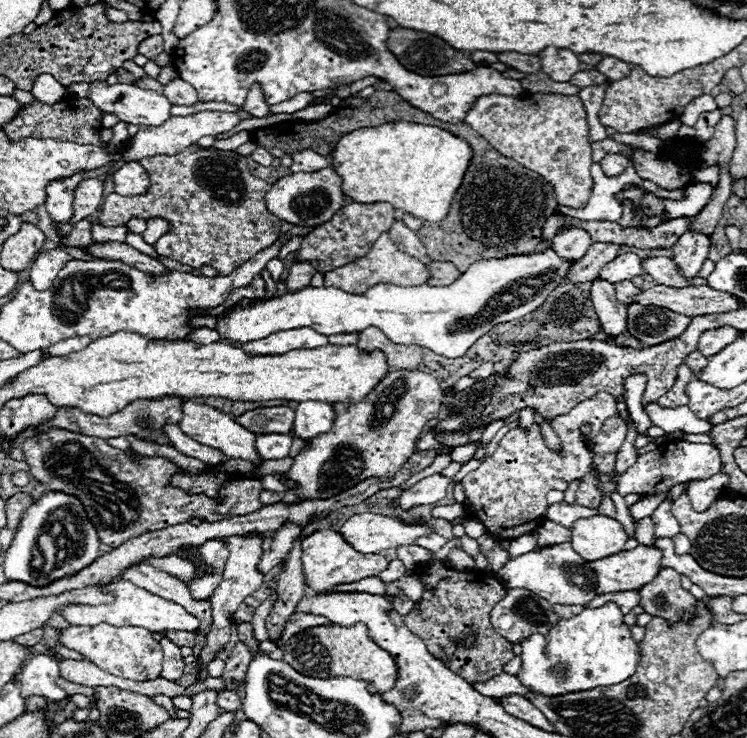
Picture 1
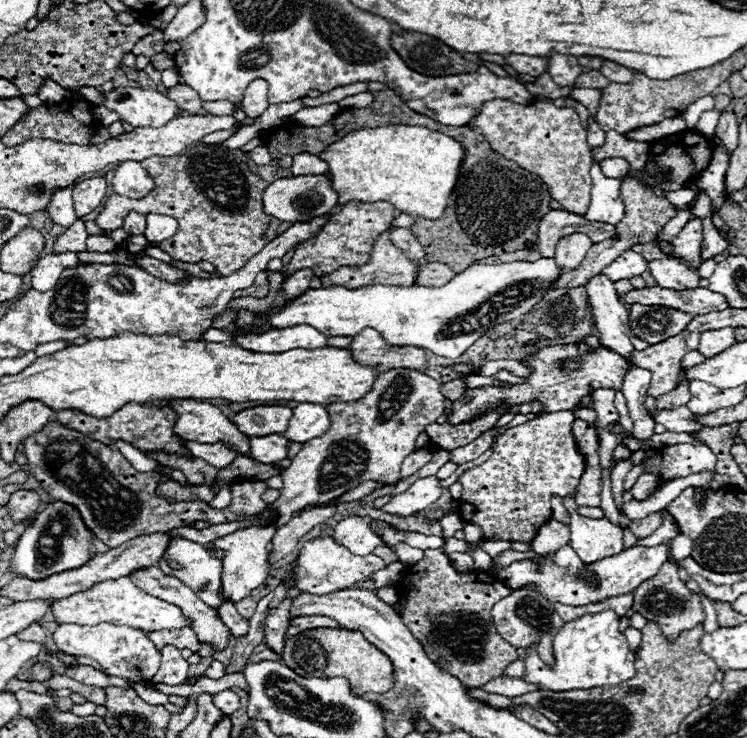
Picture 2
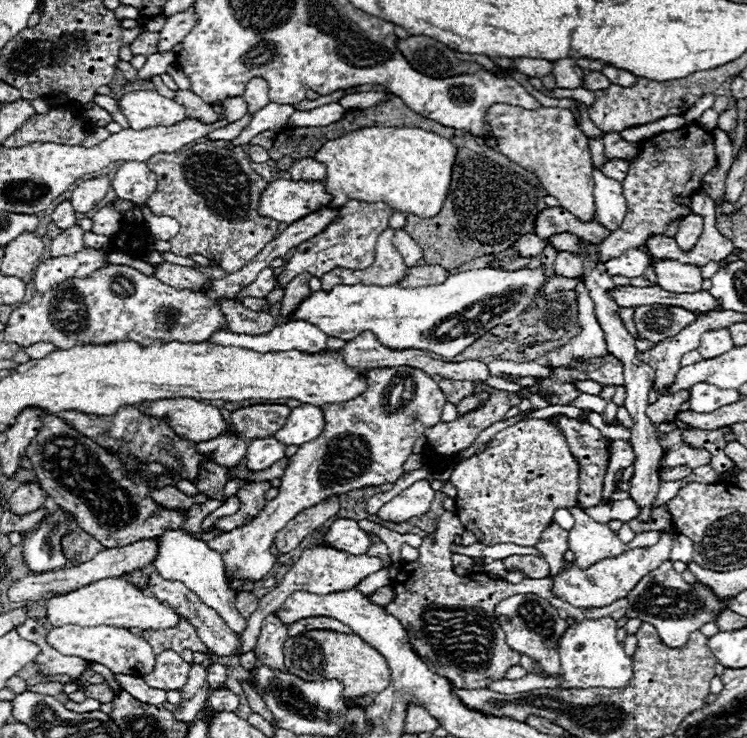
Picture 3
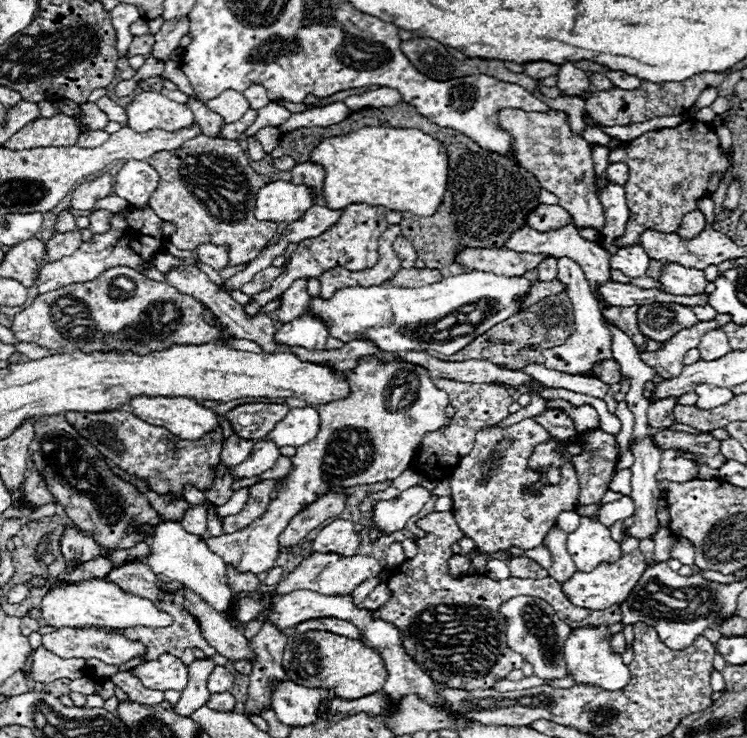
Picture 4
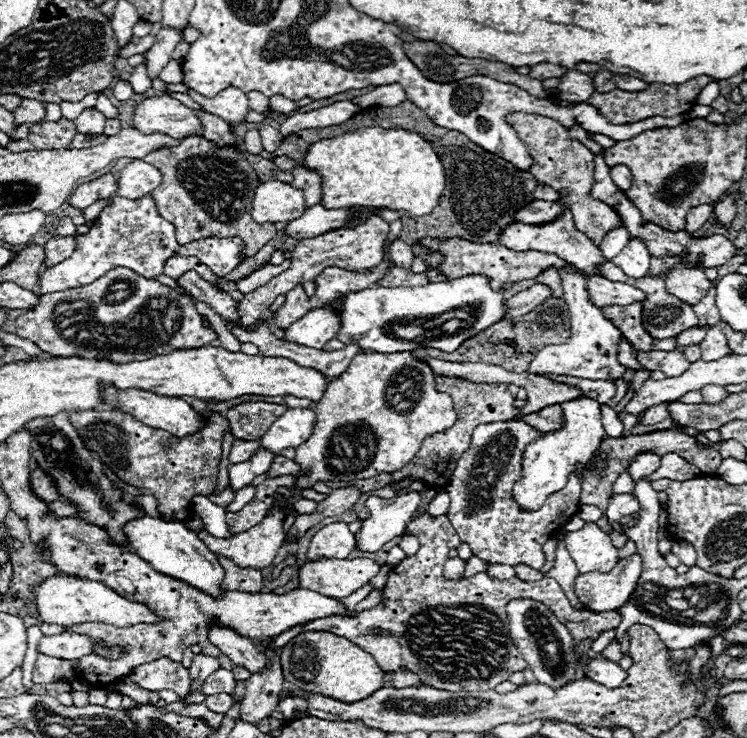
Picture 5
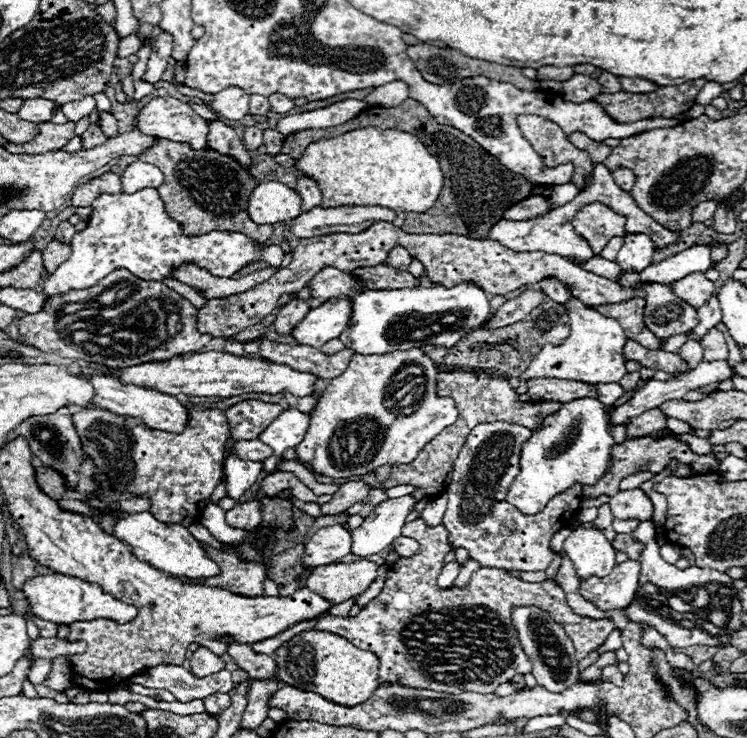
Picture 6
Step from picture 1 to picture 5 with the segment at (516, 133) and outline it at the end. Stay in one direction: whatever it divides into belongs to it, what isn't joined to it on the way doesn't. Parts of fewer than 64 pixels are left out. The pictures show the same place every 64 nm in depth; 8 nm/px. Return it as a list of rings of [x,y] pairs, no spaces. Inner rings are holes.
[[[516,112],[508,120],[512,122],[520,140],[526,144],[528,152],[534,158],[534,166],[530,168],[530,172],[536,176],[536,180],[540,184],[548,184],[554,190],[562,190],[562,188],[568,190],[568,196],[564,198],[562,204],[572,208],[576,230],[584,232],[596,246],[600,246],[604,236],[610,230],[620,228],[622,220],[608,204],[588,196],[592,182],[594,182],[594,176],[592,176],[594,174],[594,156],[592,156],[592,152],[584,144],[572,140],[568,136],[568,130],[552,118],[546,118],[546,116],[540,116],[540,114]]]

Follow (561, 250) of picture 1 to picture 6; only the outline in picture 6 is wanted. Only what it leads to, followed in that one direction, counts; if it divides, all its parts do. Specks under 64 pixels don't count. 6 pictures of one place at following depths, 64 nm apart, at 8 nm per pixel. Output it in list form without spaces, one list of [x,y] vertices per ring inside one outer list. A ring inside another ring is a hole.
[[[570,298],[570,336],[560,346],[544,346],[526,372],[518,380],[530,378],[560,378],[560,380],[580,380],[588,384],[608,384],[620,382],[626,374],[622,348],[628,340],[622,326],[614,318],[606,318],[592,308],[586,308],[578,298]]]

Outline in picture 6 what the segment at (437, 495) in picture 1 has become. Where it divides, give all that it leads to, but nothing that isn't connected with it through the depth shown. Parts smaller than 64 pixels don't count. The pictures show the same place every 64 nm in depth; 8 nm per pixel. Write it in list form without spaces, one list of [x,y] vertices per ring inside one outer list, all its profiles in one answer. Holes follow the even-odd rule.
[[[412,496],[392,498],[380,502],[364,524],[352,530],[352,554],[368,558],[390,546],[402,532],[406,516],[412,512],[416,500]]]

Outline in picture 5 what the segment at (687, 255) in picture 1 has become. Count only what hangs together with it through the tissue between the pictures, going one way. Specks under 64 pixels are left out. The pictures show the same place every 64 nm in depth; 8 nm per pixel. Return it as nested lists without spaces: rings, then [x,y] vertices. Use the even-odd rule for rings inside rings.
[[[700,204],[696,208],[692,208],[688,214],[686,214],[686,232],[694,232],[698,228],[702,228],[704,222],[710,220],[710,216],[714,214],[714,204]]]

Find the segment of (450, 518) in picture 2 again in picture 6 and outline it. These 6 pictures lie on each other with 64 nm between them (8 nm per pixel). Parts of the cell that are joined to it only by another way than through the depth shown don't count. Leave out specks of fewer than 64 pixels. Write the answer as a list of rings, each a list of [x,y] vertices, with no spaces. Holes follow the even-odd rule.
[[[416,518],[414,522],[404,524],[402,536],[418,540],[420,550],[410,558],[400,558],[388,568],[388,576],[386,576],[382,592],[374,600],[370,600],[368,606],[354,618],[328,616],[328,618],[320,618],[316,624],[318,630],[334,632],[338,636],[344,636],[358,648],[374,652],[380,658],[380,684],[400,684],[410,688],[440,690],[448,694],[458,694],[466,690],[492,694],[498,688],[498,684],[510,682],[516,674],[530,674],[532,664],[520,646],[516,628],[512,626],[512,608],[518,608],[518,606],[544,608],[552,616],[552,620],[562,624],[564,632],[568,632],[568,638],[574,642],[578,660],[594,652],[614,630],[610,620],[592,620],[592,618],[574,614],[572,608],[566,604],[562,588],[556,586],[552,580],[532,584],[532,582],[524,582],[520,578],[510,576],[506,570],[480,568],[472,574],[470,584],[464,590],[436,588],[436,579],[445,564],[444,557],[450,550],[446,528],[442,524],[430,528],[424,524],[422,518]]]

